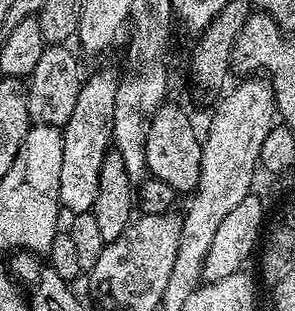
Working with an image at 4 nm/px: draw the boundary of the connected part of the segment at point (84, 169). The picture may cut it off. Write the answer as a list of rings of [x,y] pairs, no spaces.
[[[100,69],[85,80],[78,91],[78,100],[70,119],[62,126],[62,172],[58,175],[58,199],[61,210],[69,214],[91,213],[94,199],[98,199],[98,171],[102,159],[112,145],[112,116],[114,95],[120,86],[121,74],[112,69]]]

